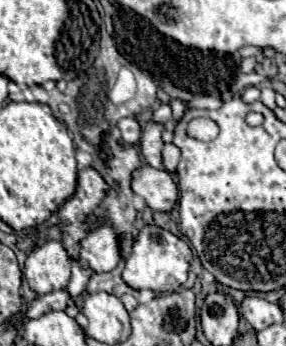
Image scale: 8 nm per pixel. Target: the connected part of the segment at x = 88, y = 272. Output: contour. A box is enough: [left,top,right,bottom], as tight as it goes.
[67,259,93,297]

